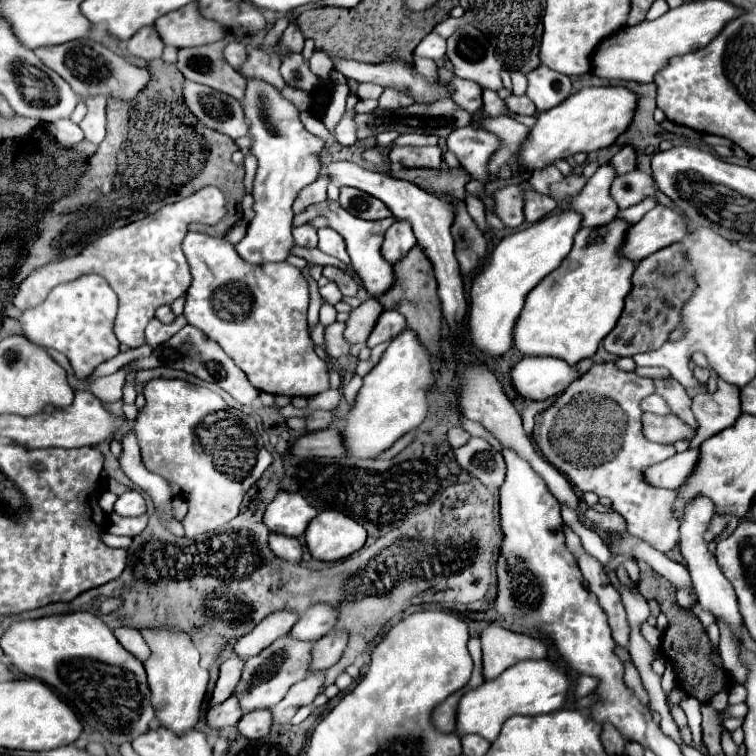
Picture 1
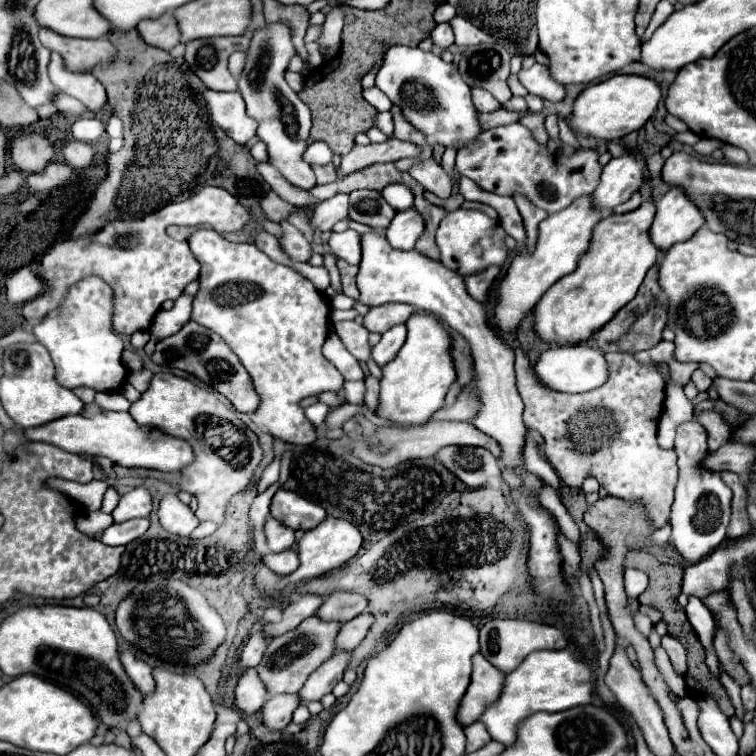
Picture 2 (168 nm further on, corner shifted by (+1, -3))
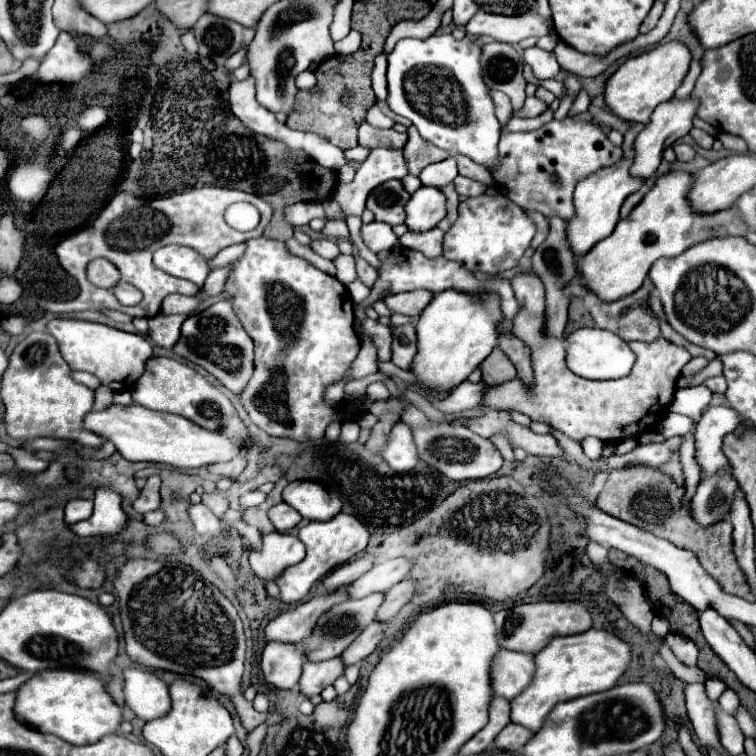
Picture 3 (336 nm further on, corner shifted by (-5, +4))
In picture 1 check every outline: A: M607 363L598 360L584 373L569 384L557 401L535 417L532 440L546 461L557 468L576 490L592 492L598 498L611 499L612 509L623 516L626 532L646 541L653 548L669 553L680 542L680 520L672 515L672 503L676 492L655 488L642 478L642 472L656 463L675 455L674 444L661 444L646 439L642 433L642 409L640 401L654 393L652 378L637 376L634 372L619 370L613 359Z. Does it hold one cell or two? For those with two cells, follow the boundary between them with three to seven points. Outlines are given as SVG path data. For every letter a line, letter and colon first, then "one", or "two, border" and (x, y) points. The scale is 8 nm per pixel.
A: one

